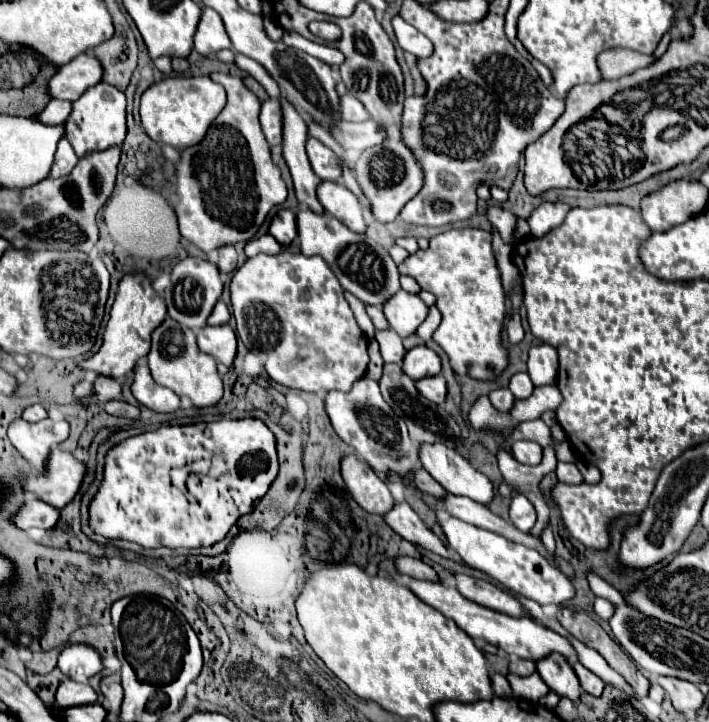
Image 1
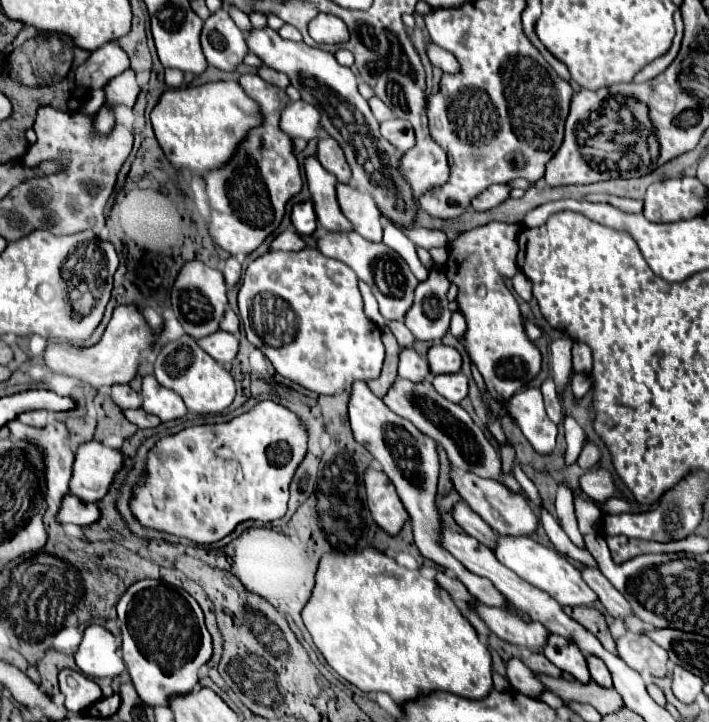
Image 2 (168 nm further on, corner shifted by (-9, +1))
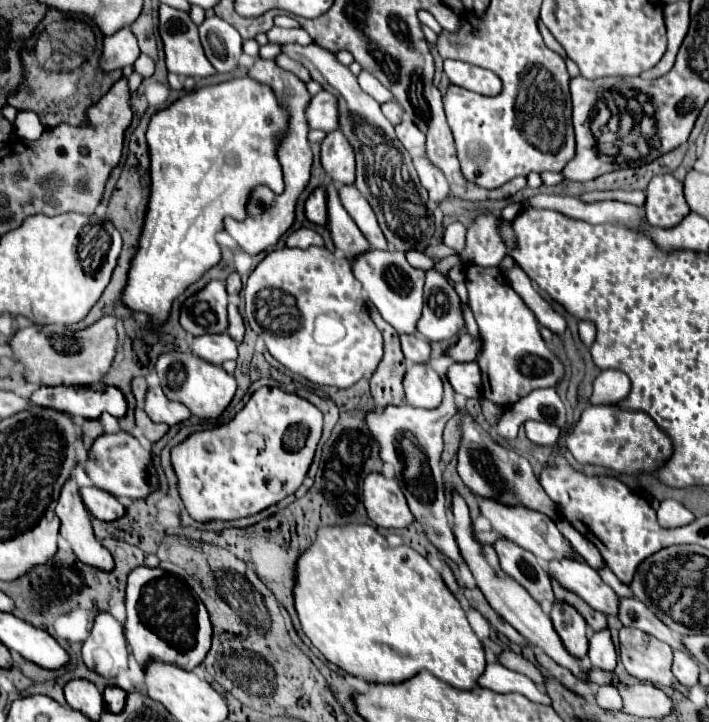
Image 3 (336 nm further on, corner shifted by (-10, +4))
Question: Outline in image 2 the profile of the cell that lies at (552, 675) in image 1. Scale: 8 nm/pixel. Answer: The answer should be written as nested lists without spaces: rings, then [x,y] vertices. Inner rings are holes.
[[[551,633],[547,639],[547,645],[545,645],[545,657],[549,657],[549,661],[553,661],[553,665],[557,665],[561,671],[571,673],[577,681],[591,679],[585,655],[567,637]]]

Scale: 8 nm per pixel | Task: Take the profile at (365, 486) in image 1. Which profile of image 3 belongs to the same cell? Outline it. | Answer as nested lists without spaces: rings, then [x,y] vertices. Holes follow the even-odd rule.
[[[372,472],[364,480],[362,494],[370,520],[380,528],[406,528],[414,516],[394,478]]]

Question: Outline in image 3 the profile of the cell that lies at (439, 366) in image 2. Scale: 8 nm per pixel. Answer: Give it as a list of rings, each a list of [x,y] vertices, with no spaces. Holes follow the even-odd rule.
[[[462,332],[460,340],[446,350],[446,356],[454,362],[472,362],[476,360],[476,354],[480,350],[480,340],[474,340],[470,334]]]

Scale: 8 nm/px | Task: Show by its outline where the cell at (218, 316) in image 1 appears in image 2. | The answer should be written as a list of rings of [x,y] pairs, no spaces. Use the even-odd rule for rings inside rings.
[[[231,309],[225,311],[225,319],[221,321],[221,329],[227,333],[233,333],[233,335],[239,335],[239,317]]]

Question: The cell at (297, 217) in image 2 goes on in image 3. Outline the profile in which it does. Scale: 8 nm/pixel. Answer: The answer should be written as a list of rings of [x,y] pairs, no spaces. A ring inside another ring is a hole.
[[[322,186],[316,188],[308,196],[308,200],[304,204],[304,212],[306,212],[306,218],[312,224],[316,224],[316,226],[324,226],[326,224],[326,192],[324,192]]]

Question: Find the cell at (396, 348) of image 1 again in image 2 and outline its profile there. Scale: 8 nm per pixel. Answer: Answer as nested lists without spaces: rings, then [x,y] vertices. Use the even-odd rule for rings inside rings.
[[[403,349],[399,357],[399,377],[409,379],[413,383],[423,383],[431,379],[431,369],[427,359],[419,357],[415,349]]]

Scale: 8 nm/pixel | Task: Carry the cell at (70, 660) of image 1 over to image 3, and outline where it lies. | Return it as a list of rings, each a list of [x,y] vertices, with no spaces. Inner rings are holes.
[[[108,612],[94,618],[92,632],[82,646],[82,660],[88,670],[104,678],[114,678],[128,664],[124,628]]]

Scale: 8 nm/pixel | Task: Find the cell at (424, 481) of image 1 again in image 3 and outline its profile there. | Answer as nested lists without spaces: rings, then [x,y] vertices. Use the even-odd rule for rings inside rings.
[[[506,538],[496,540],[492,546],[498,554],[502,570],[510,578],[514,578],[520,586],[524,586],[536,602],[544,604],[544,602],[554,600],[550,580],[544,574],[544,568],[538,562],[538,558],[534,558],[534,554],[530,554],[528,550],[522,550],[518,544],[514,544]]]

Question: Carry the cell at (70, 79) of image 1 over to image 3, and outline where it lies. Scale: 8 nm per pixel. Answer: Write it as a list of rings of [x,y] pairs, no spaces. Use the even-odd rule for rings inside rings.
[[[130,28],[118,30],[114,36],[104,38],[104,50],[100,56],[100,70],[102,72],[114,72],[124,70],[136,62],[140,56],[138,42]]]

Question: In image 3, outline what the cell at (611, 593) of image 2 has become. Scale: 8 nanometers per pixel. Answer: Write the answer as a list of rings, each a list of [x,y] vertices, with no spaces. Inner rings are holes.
[[[618,598],[618,618],[624,626],[632,626],[632,628],[640,628],[642,632],[670,644],[672,648],[684,650],[678,636],[664,624],[660,622],[646,606],[644,602],[636,600],[636,598]]]

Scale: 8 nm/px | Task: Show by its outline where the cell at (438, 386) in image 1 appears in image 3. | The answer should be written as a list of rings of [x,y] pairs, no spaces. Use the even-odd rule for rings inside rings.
[[[478,362],[452,364],[446,372],[446,378],[456,394],[464,398],[480,398],[480,368]]]

